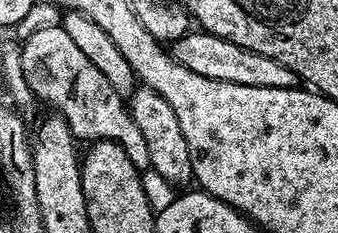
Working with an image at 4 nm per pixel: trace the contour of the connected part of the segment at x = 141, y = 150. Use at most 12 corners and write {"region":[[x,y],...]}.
{"region":[[61,25],[21,45],[23,75],[81,143],[147,139]]}

